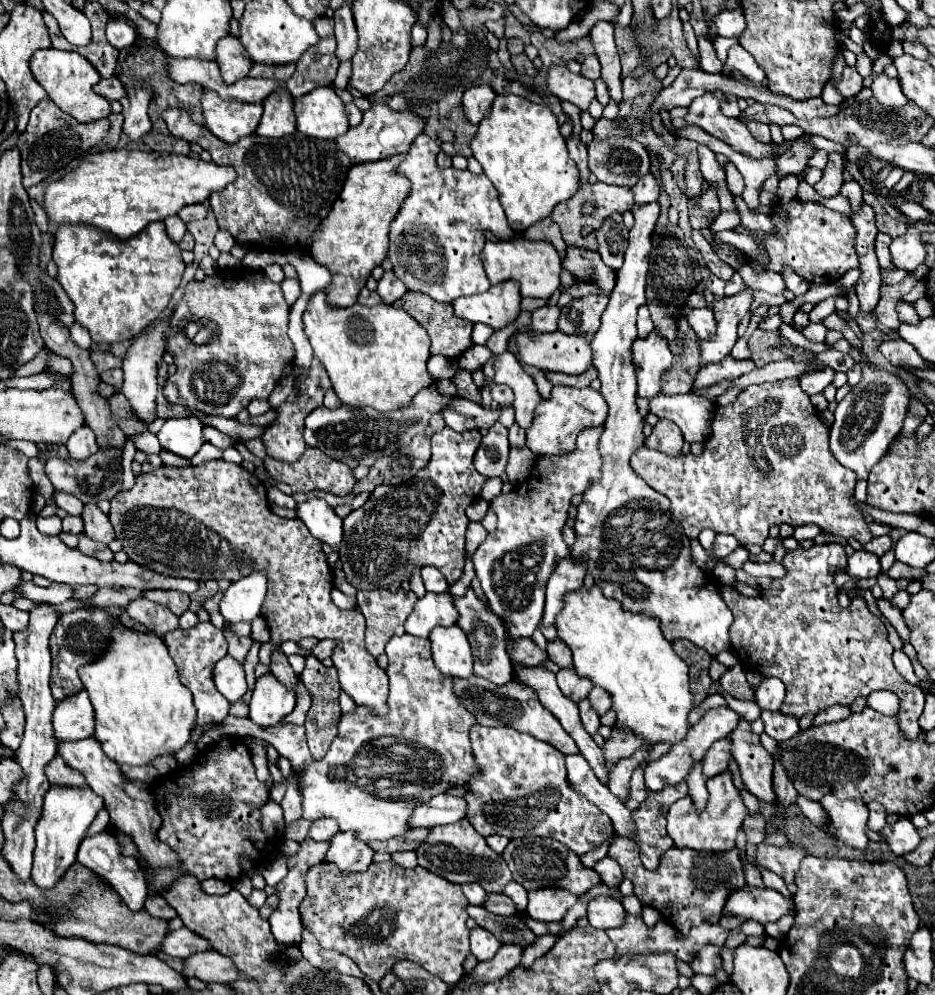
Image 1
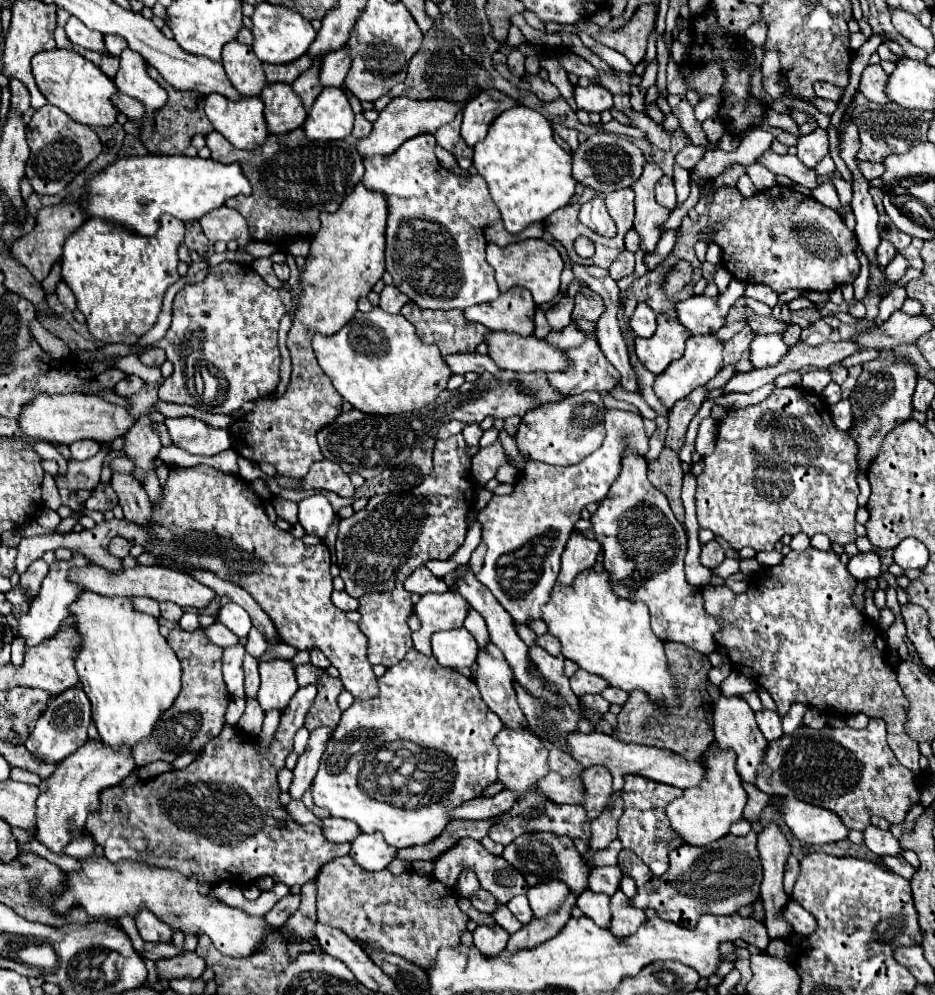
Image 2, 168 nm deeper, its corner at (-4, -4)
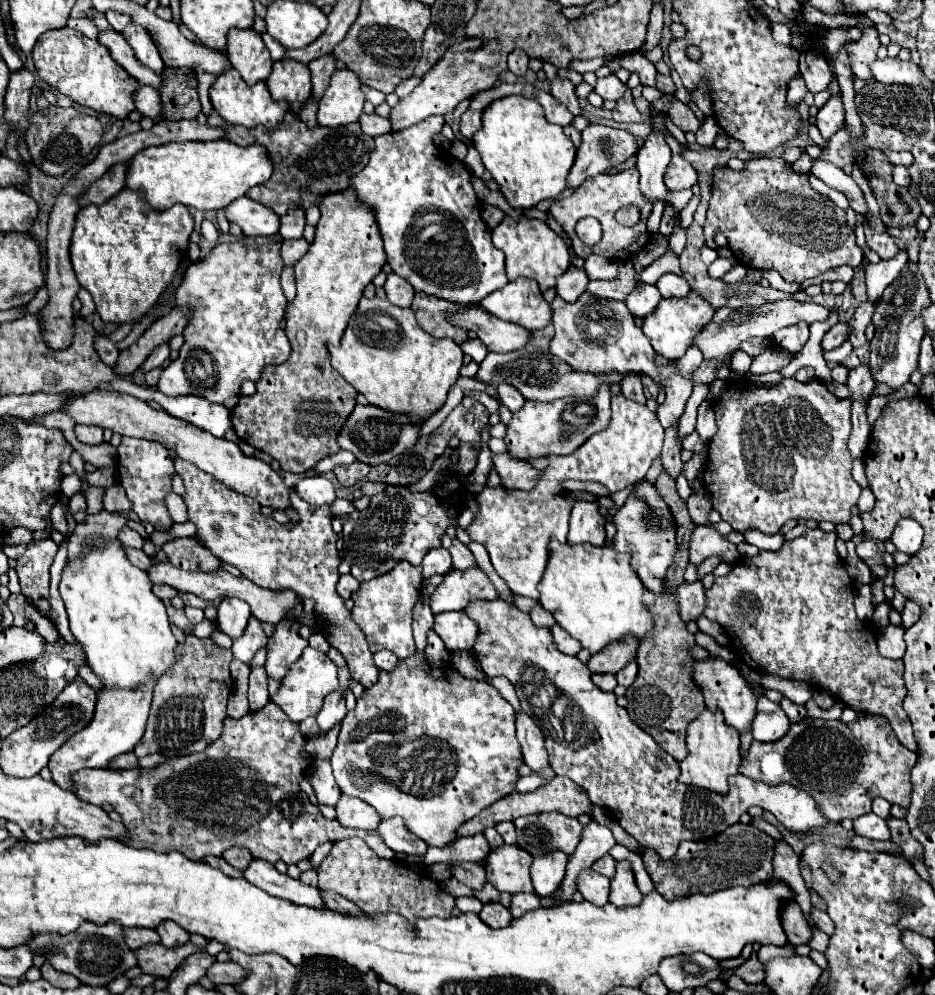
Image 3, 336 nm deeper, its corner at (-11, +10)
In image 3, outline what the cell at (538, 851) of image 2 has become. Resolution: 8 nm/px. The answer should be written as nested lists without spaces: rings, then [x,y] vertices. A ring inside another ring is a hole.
[[[561,812],[531,814],[513,820],[517,828],[519,848],[531,856],[547,854],[551,850],[563,850],[567,856],[575,852],[581,840],[581,822],[577,818],[563,816]]]

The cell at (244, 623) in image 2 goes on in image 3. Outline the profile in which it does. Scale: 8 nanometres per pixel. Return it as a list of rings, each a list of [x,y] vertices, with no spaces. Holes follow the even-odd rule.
[[[225,598],[217,606],[217,628],[227,634],[231,640],[237,640],[247,626],[247,620],[251,618],[249,604],[235,600],[235,598]]]

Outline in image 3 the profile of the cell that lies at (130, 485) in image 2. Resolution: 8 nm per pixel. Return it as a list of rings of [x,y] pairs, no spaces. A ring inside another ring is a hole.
[[[181,538],[167,542],[163,546],[169,562],[181,570],[191,572],[215,572],[221,564],[217,556],[213,556],[205,546],[199,546],[193,538]]]

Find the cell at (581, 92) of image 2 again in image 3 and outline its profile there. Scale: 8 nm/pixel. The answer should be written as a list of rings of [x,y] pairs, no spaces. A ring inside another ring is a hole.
[[[613,74],[605,76],[605,78],[599,78],[597,80],[597,86],[595,86],[595,92],[603,98],[603,100],[619,100],[623,94],[625,94],[627,86]]]

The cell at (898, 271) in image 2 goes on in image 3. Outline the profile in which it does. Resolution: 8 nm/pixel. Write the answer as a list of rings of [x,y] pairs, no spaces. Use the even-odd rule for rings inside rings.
[[[899,252],[893,260],[881,260],[879,264],[865,266],[865,286],[869,302],[877,302],[883,296],[883,290],[899,276],[901,268],[907,264],[907,252]]]

